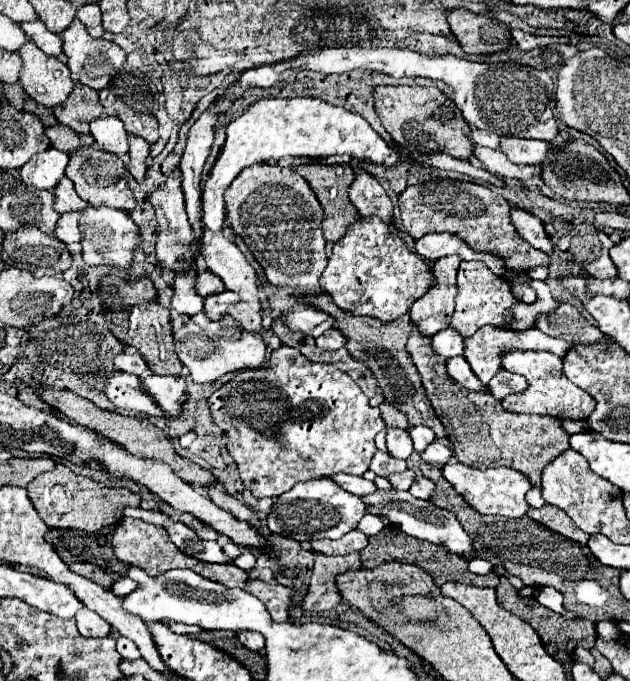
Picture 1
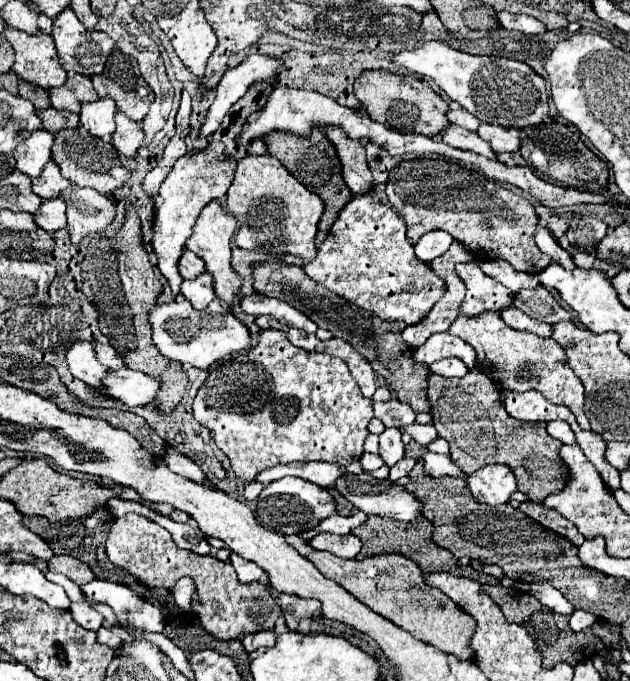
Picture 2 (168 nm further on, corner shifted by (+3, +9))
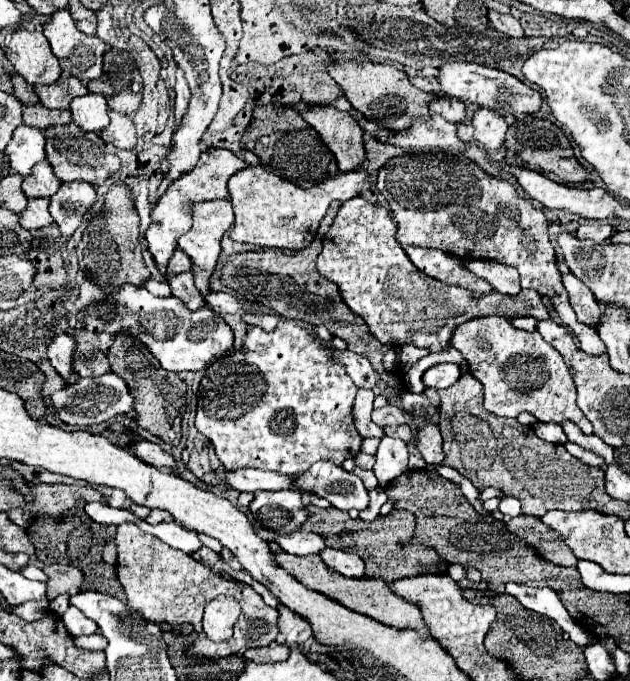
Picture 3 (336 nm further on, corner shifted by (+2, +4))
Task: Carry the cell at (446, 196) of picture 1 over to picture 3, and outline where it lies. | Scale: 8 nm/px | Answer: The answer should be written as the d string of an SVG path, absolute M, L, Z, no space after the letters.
M401 155L393 157L377 179L377 189L389 203L397 221L401 245L431 247L453 253L461 259L493 259L515 267L521 273L521 287L551 297L561 321L571 327L585 353L605 353L597 331L577 321L569 305L561 273L555 267L555 249L547 235L547 219L527 199L521 199L513 185L489 177L467 157L453 155Z

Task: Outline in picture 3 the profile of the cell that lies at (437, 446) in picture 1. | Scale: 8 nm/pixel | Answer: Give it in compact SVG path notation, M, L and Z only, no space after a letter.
M393 425L393 427L385 427L385 435L403 439L405 443L411 443L411 441L415 439L415 431L413 431L409 425Z

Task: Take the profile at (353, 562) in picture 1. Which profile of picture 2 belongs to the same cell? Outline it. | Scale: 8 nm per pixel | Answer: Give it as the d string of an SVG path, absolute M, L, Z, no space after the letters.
M280 594L278 604L284 612L284 620L288 630L296 630L298 622L302 618L314 618L320 612L320 602L312 598L298 598L298 596L288 596Z

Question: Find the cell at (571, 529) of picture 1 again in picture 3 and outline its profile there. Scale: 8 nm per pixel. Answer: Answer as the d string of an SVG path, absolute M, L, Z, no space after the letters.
M521 513L521 515L513 517L507 523L507 527L509 527L509 531L517 533L527 545L531 545L537 553L541 553L551 563L565 565L565 567L577 565L575 553L571 553L571 549L565 545L561 535L557 535L557 531L549 529L541 519Z

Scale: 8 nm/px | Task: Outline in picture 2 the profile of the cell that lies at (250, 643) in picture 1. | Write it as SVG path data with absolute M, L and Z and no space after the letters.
M256 632L256 634L246 634L244 640L242 640L242 644L244 644L244 648L246 648L248 654L254 652L254 650L258 650L258 648L264 648L264 646L270 648L274 642L276 642L276 634L274 634L274 632Z

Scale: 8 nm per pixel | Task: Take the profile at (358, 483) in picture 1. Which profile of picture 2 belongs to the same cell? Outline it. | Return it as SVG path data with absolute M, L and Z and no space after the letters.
M292 462L266 468L264 472L260 472L260 476L256 476L256 482L270 484L284 476L296 476L312 484L318 484L320 488L330 488L334 486L336 478L342 476L342 468L338 464L328 464L328 462Z

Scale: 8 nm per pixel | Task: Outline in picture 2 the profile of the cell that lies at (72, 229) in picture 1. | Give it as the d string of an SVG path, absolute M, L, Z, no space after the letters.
M50 198L42 200L40 208L34 214L34 222L46 230L46 232L56 232L66 228L66 204L62 198Z

